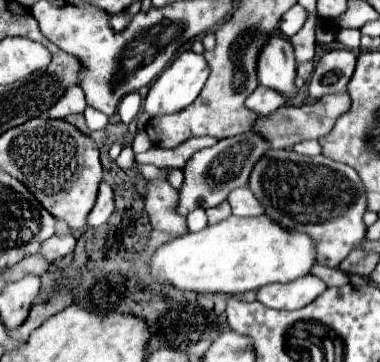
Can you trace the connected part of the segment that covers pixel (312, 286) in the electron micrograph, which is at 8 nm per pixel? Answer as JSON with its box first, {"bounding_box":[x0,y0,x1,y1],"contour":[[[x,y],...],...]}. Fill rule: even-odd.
{"bounding_box":[257,275,327,309],"contour":[[[305,275],[289,285],[265,285],[257,291],[257,301],[273,309],[301,309],[317,299],[327,289],[325,281],[315,275]]]}

